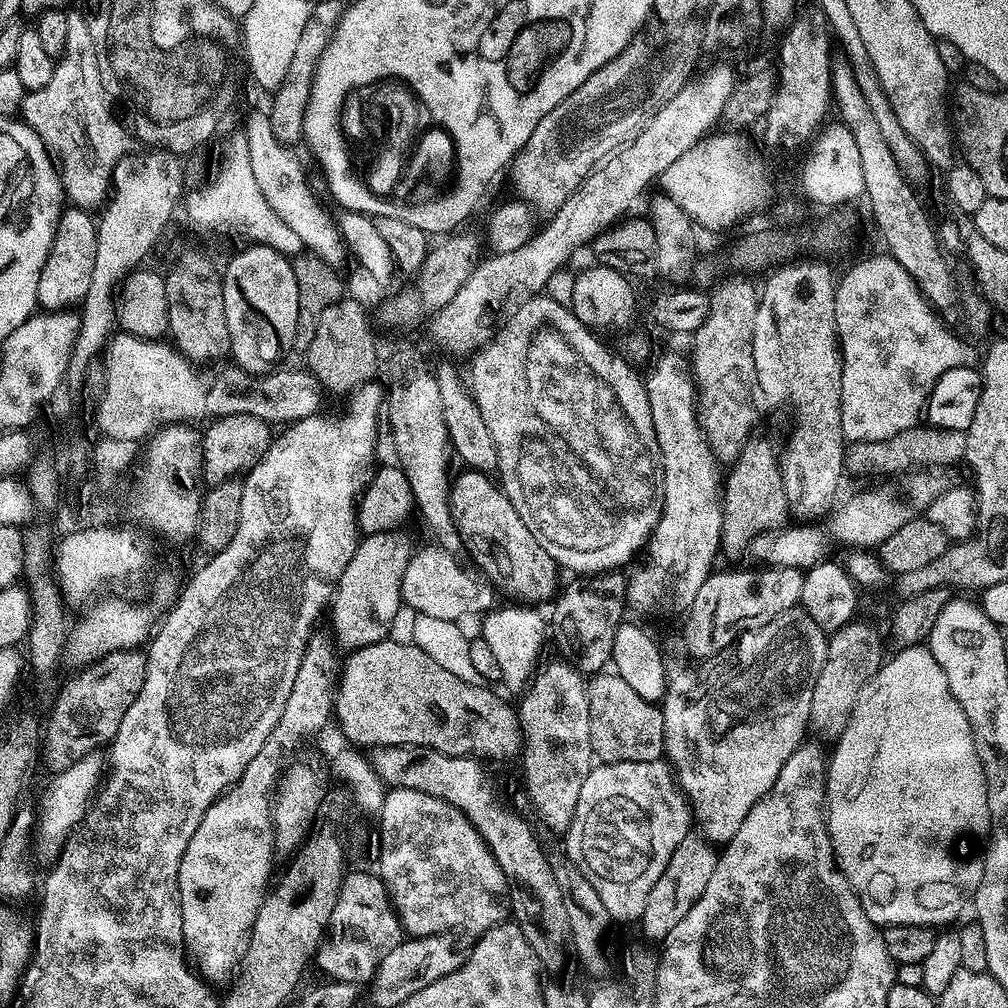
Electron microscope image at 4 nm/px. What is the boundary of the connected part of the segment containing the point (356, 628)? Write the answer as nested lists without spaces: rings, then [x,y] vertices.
[[[375,532],[365,535],[356,545],[354,558],[342,570],[340,579],[334,585],[334,591],[330,597],[330,612],[332,608],[332,632],[336,635],[338,643],[344,650],[355,650],[362,646],[370,646],[374,642],[385,639],[392,628],[392,623],[396,620],[396,615],[402,609],[400,587],[403,582],[403,571],[406,570],[410,557],[410,549],[401,533]]]

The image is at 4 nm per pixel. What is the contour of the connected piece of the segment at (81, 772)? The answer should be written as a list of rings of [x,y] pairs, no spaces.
[[[90,751],[87,755],[69,765],[61,772],[51,777],[48,789],[40,800],[40,841],[34,844],[34,848],[44,856],[55,858],[59,856],[60,849],[64,847],[64,841],[73,835],[72,827],[85,819],[90,807],[90,801],[97,791],[102,780],[102,773],[106,768],[106,760],[99,756],[99,751]]]

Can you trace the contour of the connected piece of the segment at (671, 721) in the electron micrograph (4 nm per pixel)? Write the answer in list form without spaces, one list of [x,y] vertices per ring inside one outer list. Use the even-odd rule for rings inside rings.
[[[803,610],[778,614],[778,618],[766,622],[758,632],[760,636],[744,633],[735,645],[734,678],[724,678],[724,684],[712,684],[704,696],[692,699],[692,704],[680,700],[680,704],[671,705],[663,712],[664,756],[686,797],[691,819],[704,824],[703,839],[712,846],[728,844],[738,834],[738,826],[746,822],[746,814],[774,786],[786,758],[805,743],[814,682],[828,649],[826,633]]]

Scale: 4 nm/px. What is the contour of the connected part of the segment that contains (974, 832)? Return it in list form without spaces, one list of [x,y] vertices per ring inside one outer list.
[[[926,646],[904,647],[894,655],[889,655],[881,663],[880,668],[862,686],[858,694],[858,702],[848,719],[846,730],[835,741],[832,758],[826,764],[826,819],[828,833],[832,839],[832,849],[840,870],[850,882],[852,891],[860,899],[862,910],[877,926],[890,924],[927,924],[944,926],[964,908],[964,903],[971,901],[976,895],[984,873],[984,854],[982,845],[989,835],[992,819],[988,809],[988,783],[980,755],[976,749],[976,740],[972,737],[970,722],[963,713],[962,706],[954,698],[950,686],[946,682],[946,674],[942,666],[934,658],[934,654]]]

